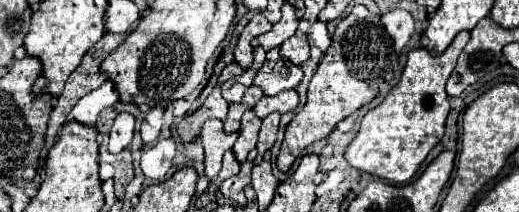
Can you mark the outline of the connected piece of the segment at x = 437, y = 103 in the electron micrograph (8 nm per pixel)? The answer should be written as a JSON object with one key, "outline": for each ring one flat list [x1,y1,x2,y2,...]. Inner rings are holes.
{"outline":[[460,32,448,46,448,50,440,56,430,56,424,48,408,52,408,62,400,76,400,82,392,88,392,92,380,106,376,106,362,118,356,138,344,152,344,158,356,170,390,182,408,182,416,176,428,152,444,136,444,122,450,112,444,86,468,40,470,32]]}

